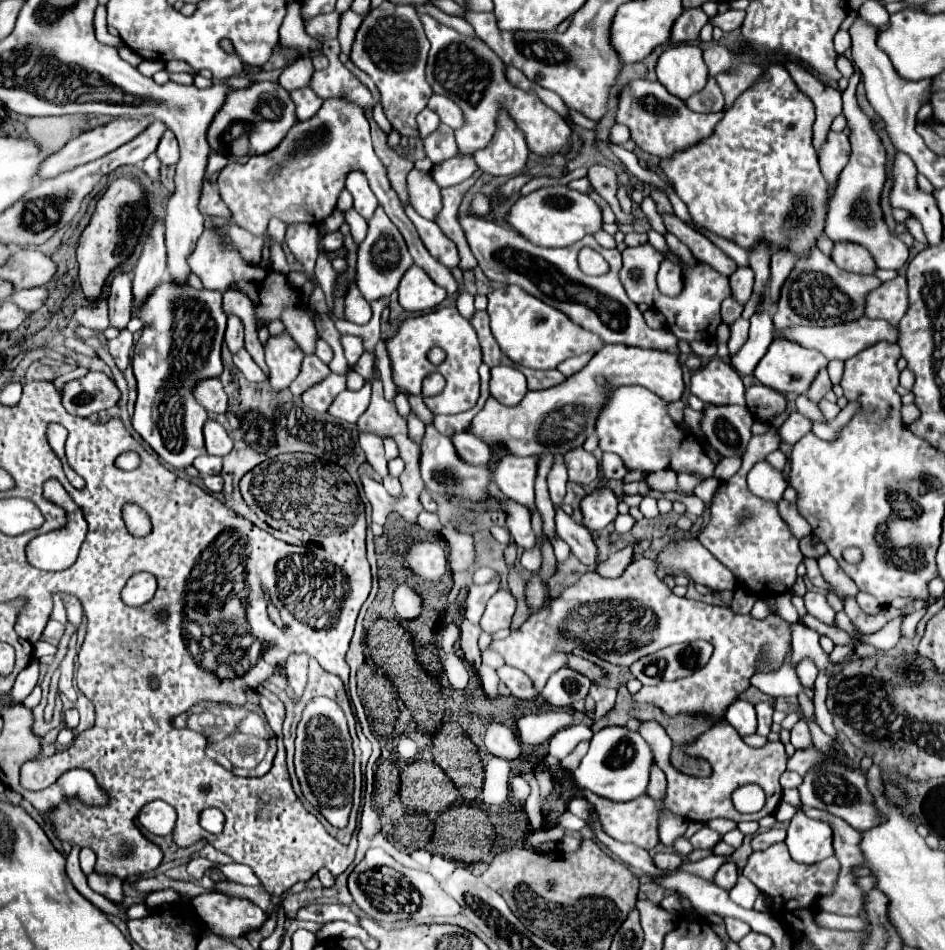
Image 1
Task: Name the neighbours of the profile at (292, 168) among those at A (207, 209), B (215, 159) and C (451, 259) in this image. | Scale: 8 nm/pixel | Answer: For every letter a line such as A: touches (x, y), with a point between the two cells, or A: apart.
A: touches (224, 201)
B: touches (224, 166)
C: touches (422, 240)

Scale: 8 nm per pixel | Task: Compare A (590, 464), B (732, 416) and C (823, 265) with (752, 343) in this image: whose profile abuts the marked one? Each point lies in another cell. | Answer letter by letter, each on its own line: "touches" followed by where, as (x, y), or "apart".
A: apart
B: apart
C: touches (772, 320)

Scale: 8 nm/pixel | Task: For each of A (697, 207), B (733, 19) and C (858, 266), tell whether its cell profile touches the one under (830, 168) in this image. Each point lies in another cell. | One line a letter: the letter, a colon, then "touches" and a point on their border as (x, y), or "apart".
A: touches (823, 176)
B: apart
C: apart

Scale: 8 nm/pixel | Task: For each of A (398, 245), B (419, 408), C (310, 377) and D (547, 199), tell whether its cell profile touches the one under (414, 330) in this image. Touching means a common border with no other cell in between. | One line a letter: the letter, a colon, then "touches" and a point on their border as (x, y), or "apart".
A: apart
B: touches (426, 406)
C: apart
D: apart

